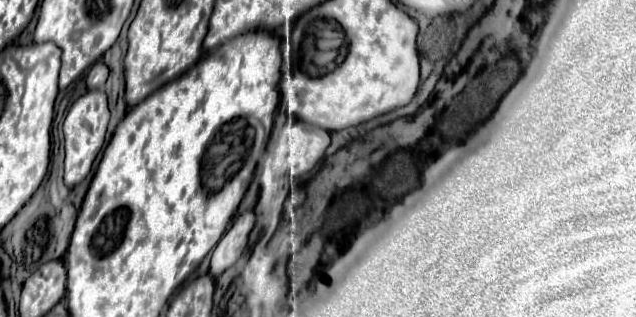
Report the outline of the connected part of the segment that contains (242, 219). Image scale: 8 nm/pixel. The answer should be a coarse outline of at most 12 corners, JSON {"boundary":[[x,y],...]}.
{"boundary":[[252,211],[234,219],[218,241],[210,261],[220,277],[244,255],[252,227]]}

